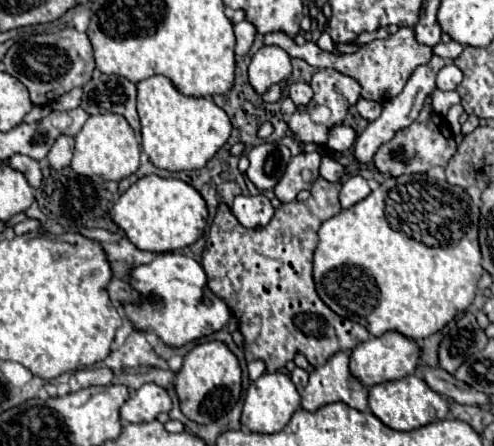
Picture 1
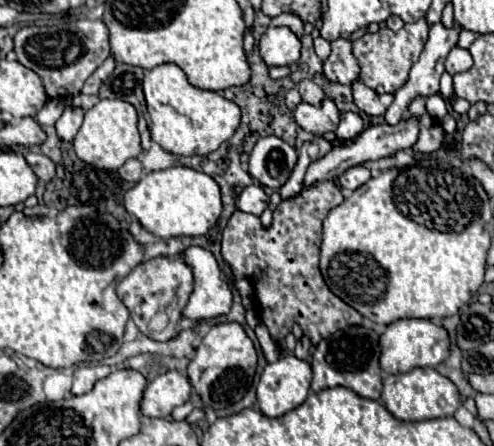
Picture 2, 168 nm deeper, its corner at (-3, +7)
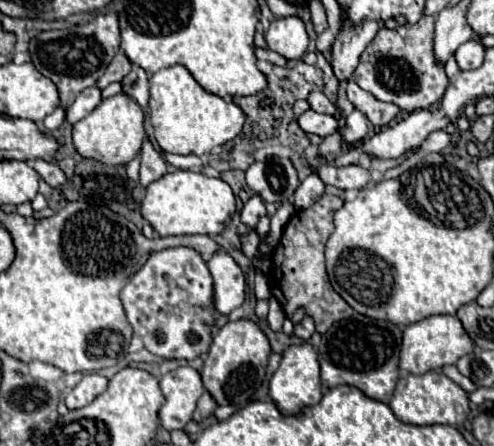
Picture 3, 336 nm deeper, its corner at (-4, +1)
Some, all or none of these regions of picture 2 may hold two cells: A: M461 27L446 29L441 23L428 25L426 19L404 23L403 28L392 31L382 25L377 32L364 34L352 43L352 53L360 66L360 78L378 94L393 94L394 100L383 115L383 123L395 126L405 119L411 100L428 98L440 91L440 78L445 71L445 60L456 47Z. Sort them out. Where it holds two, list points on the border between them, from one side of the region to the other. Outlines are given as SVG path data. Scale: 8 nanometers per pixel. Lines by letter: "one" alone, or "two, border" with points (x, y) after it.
A: two, border (429, 25), (428, 35), (423, 48), (411, 66), (405, 81), (394, 94)

